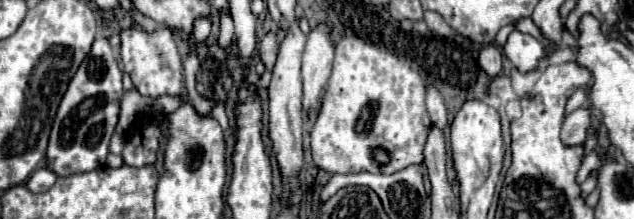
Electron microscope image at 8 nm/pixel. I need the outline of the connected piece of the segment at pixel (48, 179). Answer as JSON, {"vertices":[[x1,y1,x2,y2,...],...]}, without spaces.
{"vertices":[[41,167,41,169,37,169,37,171,29,177,27,189,29,189,31,193,43,193,43,191,51,189,51,185,55,183,55,179,57,179,55,173,51,173,49,169]]}

